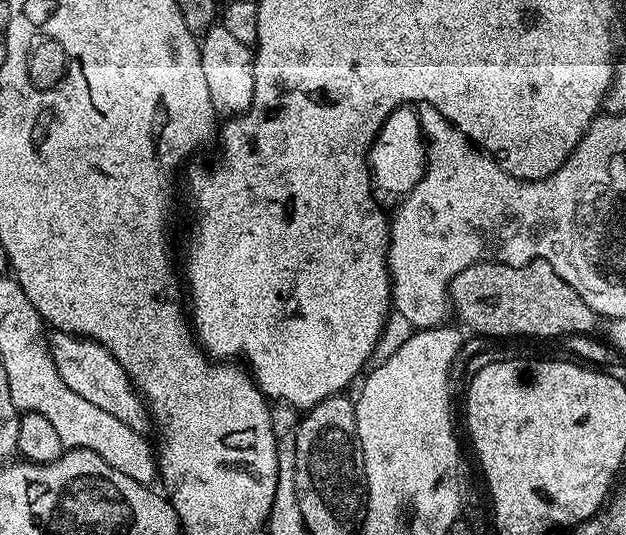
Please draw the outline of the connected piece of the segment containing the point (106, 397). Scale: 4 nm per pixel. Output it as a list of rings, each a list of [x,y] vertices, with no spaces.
[[[56,332],[53,337],[53,340],[52,337],[50,340],[52,360],[56,363],[58,374],[66,382],[66,386],[70,386],[70,390],[74,390],[76,394],[81,395],[82,398],[86,398],[94,406],[99,406],[102,410],[106,410],[106,414],[114,414],[114,418],[118,418],[118,422],[126,422],[126,426],[137,430],[143,429],[144,420],[146,424],[145,405],[142,403],[136,387],[132,385],[132,379],[122,370],[122,366],[114,356],[94,340],[70,336],[67,332]]]

